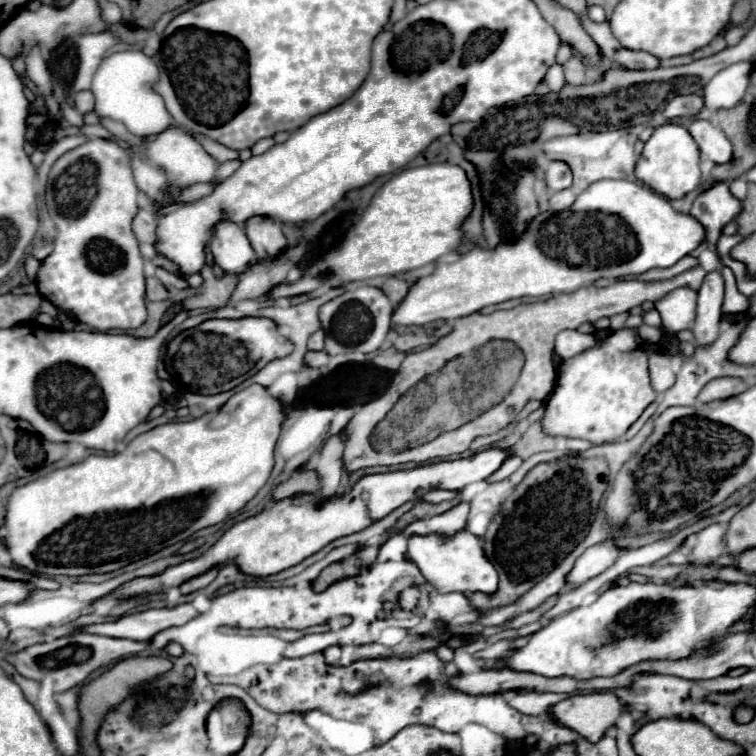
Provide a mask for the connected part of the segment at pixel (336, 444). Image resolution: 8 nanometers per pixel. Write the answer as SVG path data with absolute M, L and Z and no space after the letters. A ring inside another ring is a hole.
M339 432L335 436L331 436L321 452L317 456L311 458L311 464L313 468L317 470L319 474L319 480L321 480L321 488L319 488L319 494L323 498L329 498L337 492L339 488L339 478L341 478L341 470L343 470L343 450L345 450L345 432Z

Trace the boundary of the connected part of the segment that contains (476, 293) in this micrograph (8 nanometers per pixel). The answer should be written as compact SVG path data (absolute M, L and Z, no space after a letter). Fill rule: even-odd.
M599 180L583 190L569 210L539 212L527 224L527 230L513 242L501 242L495 248L473 246L469 252L459 254L455 262L435 262L433 274L419 278L409 288L407 296L395 306L391 320L393 324L403 326L423 326L435 320L455 320L511 298L573 292L583 284L595 282L597 278L637 276L651 268L673 266L679 258L691 254L703 240L703 226L689 214L673 210L667 198L657 192L629 180Z

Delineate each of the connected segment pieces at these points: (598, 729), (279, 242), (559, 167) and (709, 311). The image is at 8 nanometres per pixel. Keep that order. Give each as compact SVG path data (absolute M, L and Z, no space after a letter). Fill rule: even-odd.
M611 692L575 694L551 706L551 716L565 728L575 730L589 742L597 742L615 724L623 704Z
M251 216L245 222L245 234L261 260L271 260L287 248L287 238L281 232L281 224L269 216Z
M551 162L549 170L547 170L547 186L557 192L557 190L563 190L563 188L569 188L571 186L571 170L565 162Z
M709 272L697 290L697 318L693 326L695 344L707 346L719 334L721 306L723 306L723 276L719 272Z

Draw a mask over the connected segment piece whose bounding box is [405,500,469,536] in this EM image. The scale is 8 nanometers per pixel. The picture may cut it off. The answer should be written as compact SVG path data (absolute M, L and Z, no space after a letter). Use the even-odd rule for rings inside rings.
M461 500L459 504L455 504L451 510L443 512L443 514L435 514L435 516L427 516L427 518L419 518L419 520L411 522L405 528L405 532L407 534L439 532L443 536L453 536L455 532L459 532L459 530L465 528L467 514L469 514L469 502Z

